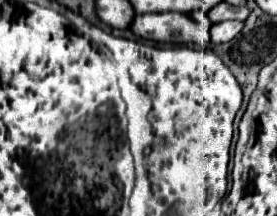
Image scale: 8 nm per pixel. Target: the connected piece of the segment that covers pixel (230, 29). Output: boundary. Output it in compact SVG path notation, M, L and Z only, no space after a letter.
M229 20L229 22L219 22L211 26L211 42L213 44L221 44L221 42L229 42L233 40L243 28L243 22L237 20Z

